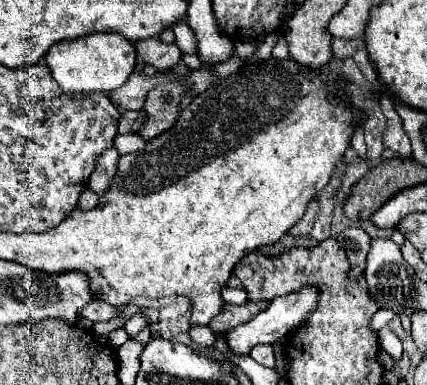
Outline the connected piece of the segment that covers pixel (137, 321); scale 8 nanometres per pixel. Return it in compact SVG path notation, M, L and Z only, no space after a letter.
M137 312L137 314L133 314L133 316L129 316L127 318L127 322L125 322L125 332L133 338L137 332L141 332L143 328L147 328L149 326L149 318L147 318L147 314L145 312Z

